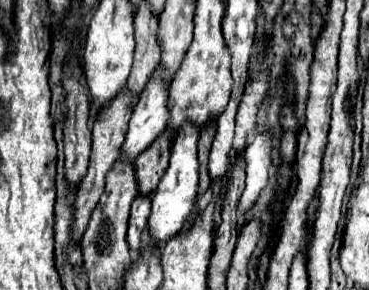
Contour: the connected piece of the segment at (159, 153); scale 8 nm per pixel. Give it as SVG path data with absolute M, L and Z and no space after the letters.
M166 127L158 135L158 139L154 139L154 143L144 153L138 155L134 165L136 165L136 179L140 193L152 193L160 183L162 175L168 169L172 141L174 141L174 131Z

